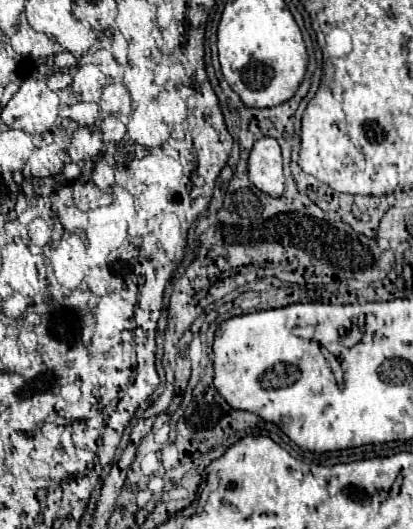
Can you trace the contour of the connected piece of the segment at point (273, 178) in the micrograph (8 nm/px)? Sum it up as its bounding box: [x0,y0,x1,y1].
[249,137,285,197]

